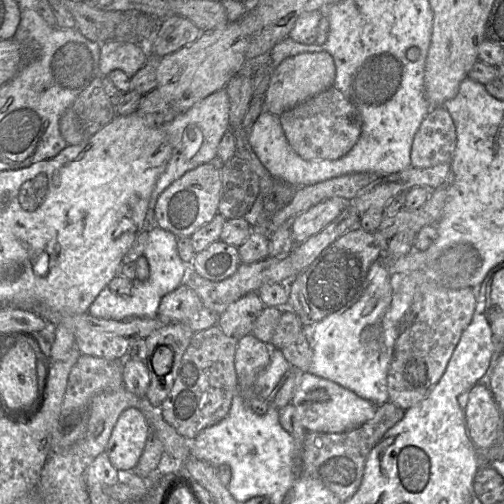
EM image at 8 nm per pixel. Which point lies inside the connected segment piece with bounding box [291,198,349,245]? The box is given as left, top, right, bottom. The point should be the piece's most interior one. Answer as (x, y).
(315, 219)

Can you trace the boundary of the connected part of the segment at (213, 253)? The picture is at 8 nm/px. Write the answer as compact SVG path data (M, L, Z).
M218 240L196 253L189 269L204 279L219 282L232 276L240 263L238 248Z

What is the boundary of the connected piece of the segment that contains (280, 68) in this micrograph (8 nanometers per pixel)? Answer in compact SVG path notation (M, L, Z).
M307 52L285 58L273 69L264 95L264 109L279 116L284 111L334 86L336 66L328 52Z

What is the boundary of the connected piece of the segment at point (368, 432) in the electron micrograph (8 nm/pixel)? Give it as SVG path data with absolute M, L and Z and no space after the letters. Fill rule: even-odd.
M392 402L377 406L373 418L352 430L341 433L321 433L304 429L294 406L289 403L280 408L279 422L294 439L303 462L305 474L319 480L333 492L342 503L351 498L361 485L367 457L385 433L397 424L405 411Z

